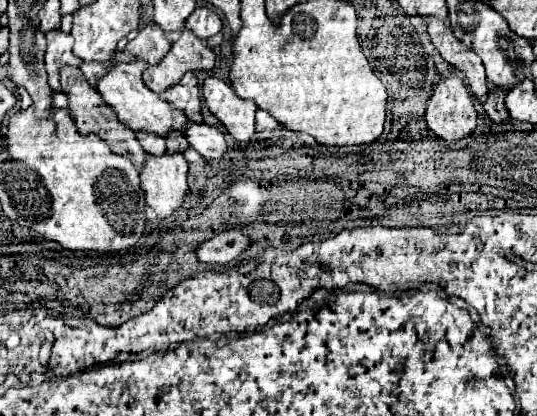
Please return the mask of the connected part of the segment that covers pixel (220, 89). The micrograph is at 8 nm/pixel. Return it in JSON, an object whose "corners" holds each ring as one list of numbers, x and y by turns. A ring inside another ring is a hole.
{"corners":[[210,75,204,81,202,91,204,91,204,101,208,109,226,127,226,131,238,143,248,143,256,131,254,127,256,103,240,99,228,83,220,81,214,75]]}

